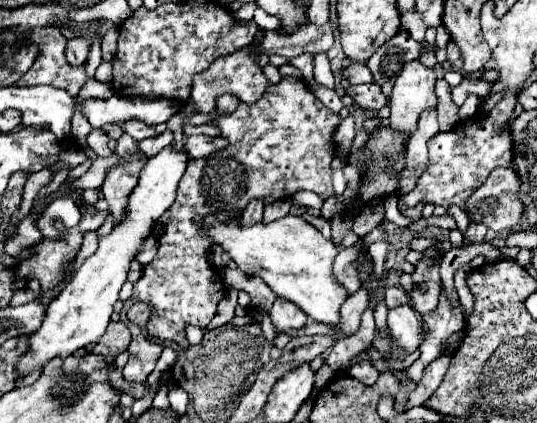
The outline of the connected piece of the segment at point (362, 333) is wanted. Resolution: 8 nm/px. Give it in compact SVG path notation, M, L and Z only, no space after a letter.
M367 305L367 309L361 315L361 327L351 337L345 337L341 341L335 341L335 345L329 349L325 363L333 371L343 371L351 365L351 361L365 351L375 337L375 321L373 321L373 309Z

